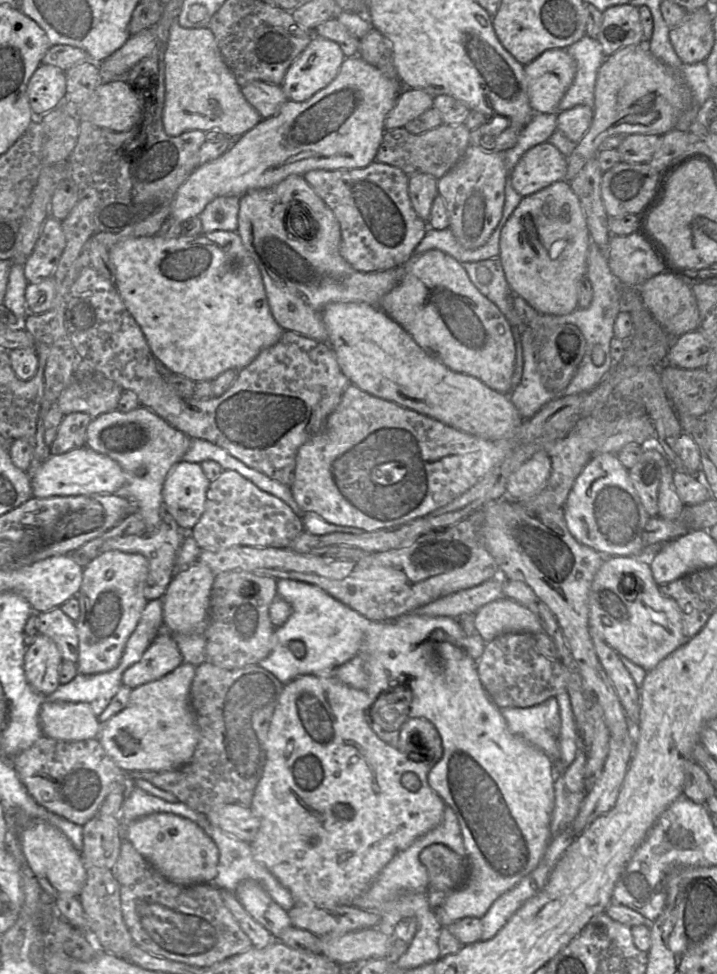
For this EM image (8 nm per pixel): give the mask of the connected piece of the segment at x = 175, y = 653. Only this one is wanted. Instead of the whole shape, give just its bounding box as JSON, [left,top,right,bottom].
[122,633,182,689]

